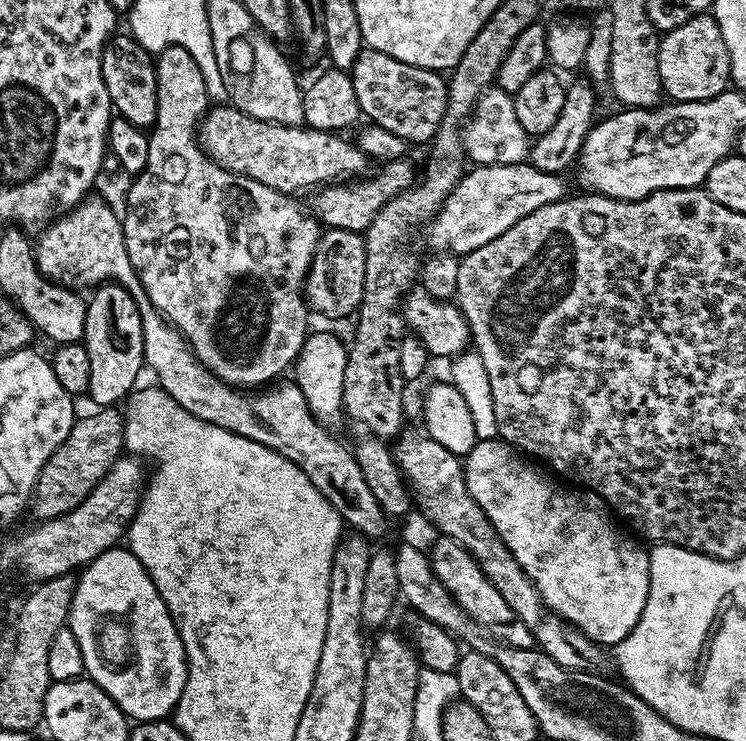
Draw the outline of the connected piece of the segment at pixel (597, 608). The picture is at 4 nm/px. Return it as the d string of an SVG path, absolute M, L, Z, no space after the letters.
M450 382L429 386L428 393L424 396L424 424L427 435L432 436L434 442L446 446L446 450L463 458L466 486L474 502L482 506L486 518L490 520L518 566L522 566L522 570L534 582L538 594L544 599L545 609L598 645L614 646L622 642L622 638L626 638L630 630L634 630L646 606L650 586L648 552L640 549L635 544L637 541L617 523L601 496L583 487L572 487L561 482L539 463L525 458L510 444L478 442L470 410L462 399L462 394L458 394L458 390Z

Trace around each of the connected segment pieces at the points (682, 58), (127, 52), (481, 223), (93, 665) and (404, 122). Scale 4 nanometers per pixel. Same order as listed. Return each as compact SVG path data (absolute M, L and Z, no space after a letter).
M710 14L695 16L682 26L663 33L658 50L658 74L660 86L673 101L709 100L722 94L730 84L730 54L726 54L726 42L722 42L722 30Z
M131 34L113 35L102 54L102 78L117 117L143 130L151 129L158 114L158 86L153 53L147 52Z
M530 162L479 165L465 171L432 223L427 225L431 251L451 252L463 258L467 252L478 250L478 246L494 242L498 234L506 234L526 214L565 199L564 179L563 175L538 170Z
M117 546L86 565L76 581L66 624L74 638L78 638L78 646L82 646L87 679L93 680L124 711L129 721L163 720L175 713L178 698L182 698L186 686L188 660L166 602L162 602L147 570L131 550Z
M365 47L350 69L354 93L361 113L373 125L390 131L413 145L431 141L440 128L448 101L448 82L439 71L410 66L382 54L382 50Z

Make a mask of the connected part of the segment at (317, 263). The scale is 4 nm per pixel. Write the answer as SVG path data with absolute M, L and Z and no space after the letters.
M341 228L321 231L314 258L308 267L308 277L304 279L304 299L309 309L328 320L351 317L360 307L365 286L366 246L363 235Z

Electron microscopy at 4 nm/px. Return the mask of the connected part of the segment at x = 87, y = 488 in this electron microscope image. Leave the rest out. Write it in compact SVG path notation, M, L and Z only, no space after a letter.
M101 407L99 410L92 410L89 416L81 415L73 424L68 439L50 454L50 458L42 466L42 470L36 479L34 495L30 501L30 512L36 515L37 521L53 520L56 516L66 514L74 510L87 496L102 482L105 474L112 469L117 459L125 451L124 446L124 418L115 407Z

